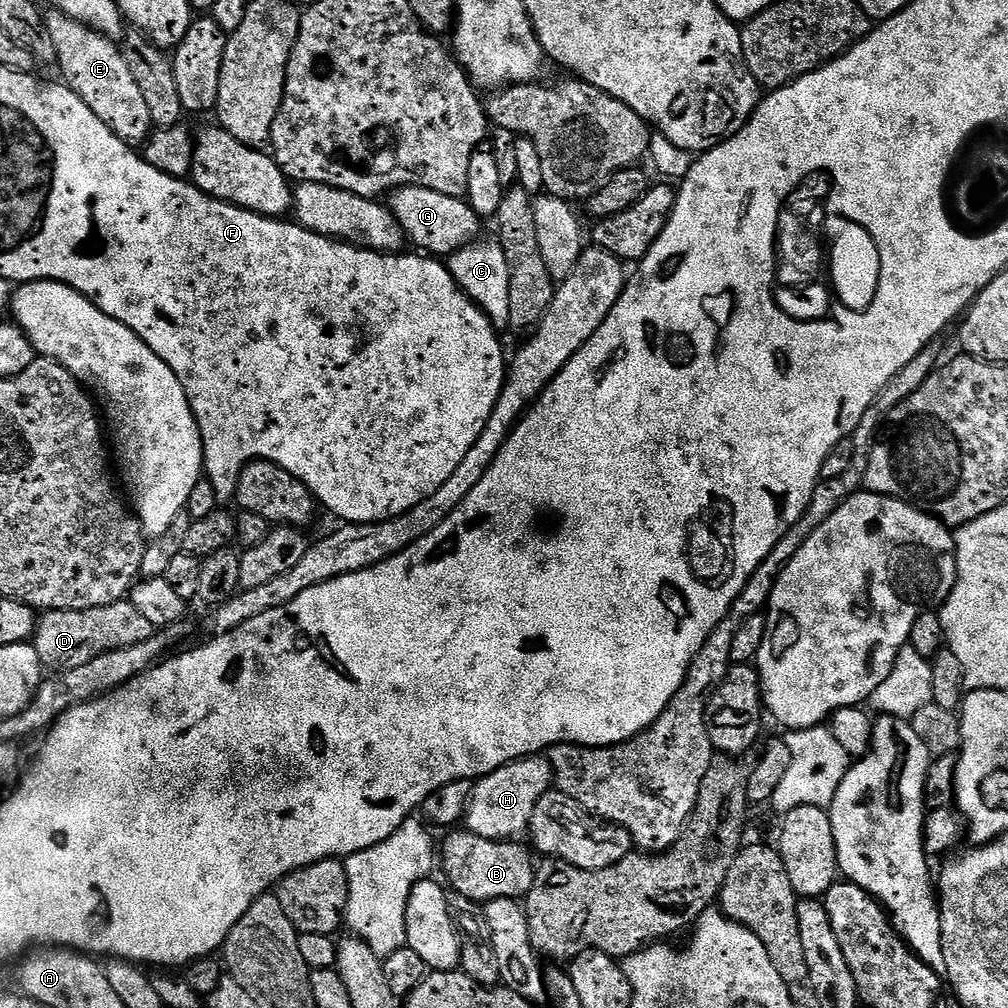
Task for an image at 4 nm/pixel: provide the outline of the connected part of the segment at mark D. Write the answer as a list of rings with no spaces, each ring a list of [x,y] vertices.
[[[122,599],[110,606],[98,606],[94,610],[62,610],[61,612],[44,612],[37,619],[34,647],[41,665],[49,673],[61,672],[62,670],[75,670],[77,666],[83,666],[98,658],[98,654],[106,654],[110,650],[122,650],[124,646],[135,646],[138,642],[146,642],[153,634],[153,626],[139,610],[127,599]]]

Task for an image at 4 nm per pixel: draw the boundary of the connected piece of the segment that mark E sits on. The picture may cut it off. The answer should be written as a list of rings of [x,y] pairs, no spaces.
[[[52,10],[44,16],[44,28],[50,34],[50,42],[56,51],[54,64],[60,67],[63,83],[67,84],[102,122],[122,142],[133,146],[143,145],[154,129],[150,118],[150,106],[142,99],[142,93],[134,83],[134,77],[126,67],[117,43],[89,28],[88,25]]]

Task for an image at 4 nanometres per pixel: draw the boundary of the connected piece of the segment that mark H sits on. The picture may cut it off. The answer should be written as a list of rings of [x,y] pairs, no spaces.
[[[544,754],[526,756],[522,760],[515,760],[512,764],[507,764],[498,770],[494,770],[488,776],[480,777],[479,780],[475,781],[472,800],[468,803],[467,831],[487,840],[520,838],[520,835],[525,835],[528,832],[528,823],[534,814],[534,806],[538,806],[538,798],[542,798],[542,794],[546,794],[553,787],[553,784],[552,767],[547,755]]]

